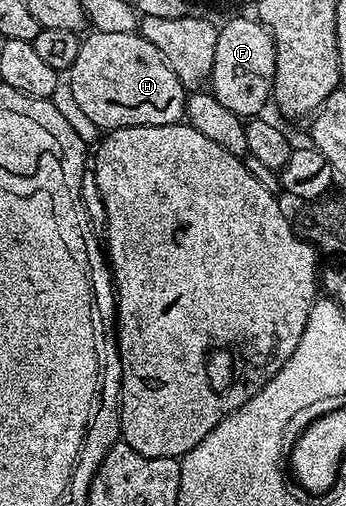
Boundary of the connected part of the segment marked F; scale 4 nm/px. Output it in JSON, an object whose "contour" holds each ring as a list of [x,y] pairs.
{"contour":[[[237,16],[220,25],[215,42],[215,66],[211,77],[211,91],[231,114],[242,118],[262,115],[265,103],[270,103],[275,82],[275,46],[273,33],[256,18]]]}

